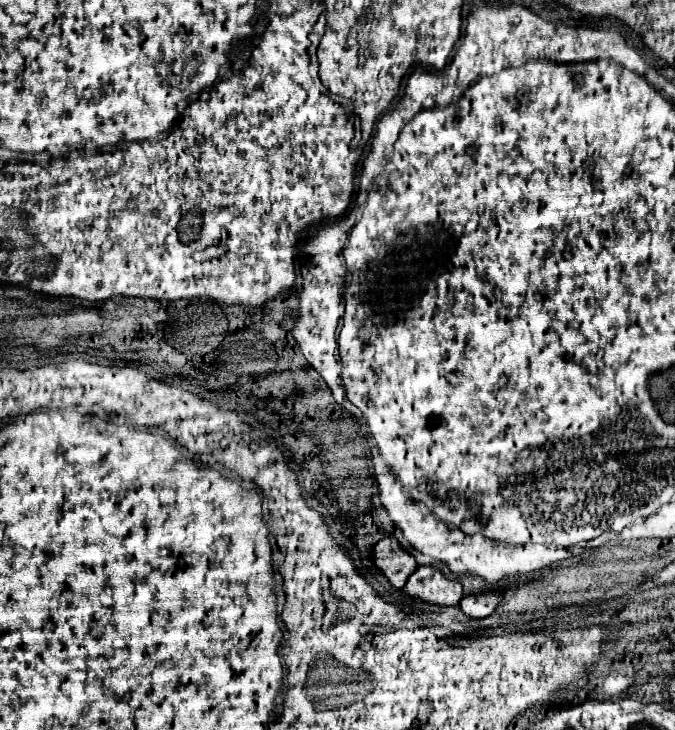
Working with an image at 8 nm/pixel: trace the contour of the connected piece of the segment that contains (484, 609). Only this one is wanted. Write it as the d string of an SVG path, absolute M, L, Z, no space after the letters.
M500 590L498 592L486 592L486 594L470 594L462 598L462 612L468 618L486 618L492 614L492 610L500 602Z

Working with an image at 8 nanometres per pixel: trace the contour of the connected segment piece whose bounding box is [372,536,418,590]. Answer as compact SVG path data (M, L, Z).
M386 536L386 538L382 538L382 540L374 546L372 562L374 562L376 568L378 568L378 564L382 566L382 568L378 568L378 570L388 578L388 582L390 582L396 590L400 590L400 588L406 584L408 576L418 568L414 556L408 554L408 552L398 544L398 540L396 540L394 536Z

